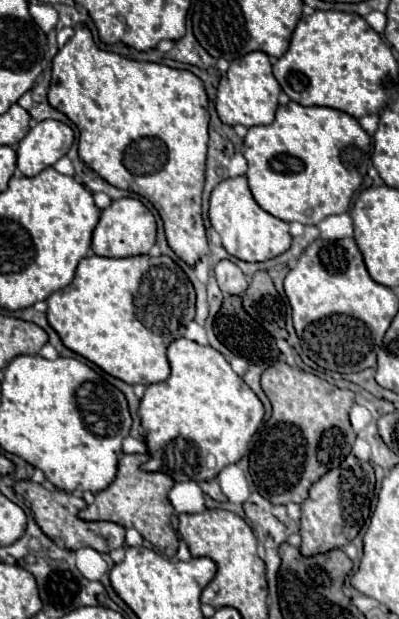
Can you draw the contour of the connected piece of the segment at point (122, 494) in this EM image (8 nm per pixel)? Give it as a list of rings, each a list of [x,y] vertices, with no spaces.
[[[123,455],[119,459],[115,481],[95,495],[95,501],[87,505],[83,511],[79,511],[79,517],[83,521],[113,521],[123,527],[135,527],[145,541],[149,541],[157,551],[165,551],[169,547],[171,539],[171,555],[177,553],[177,537],[171,527],[171,515],[173,507],[167,499],[169,489],[173,487],[173,479],[165,473],[147,473],[141,469],[141,463],[145,463],[149,455]]]

